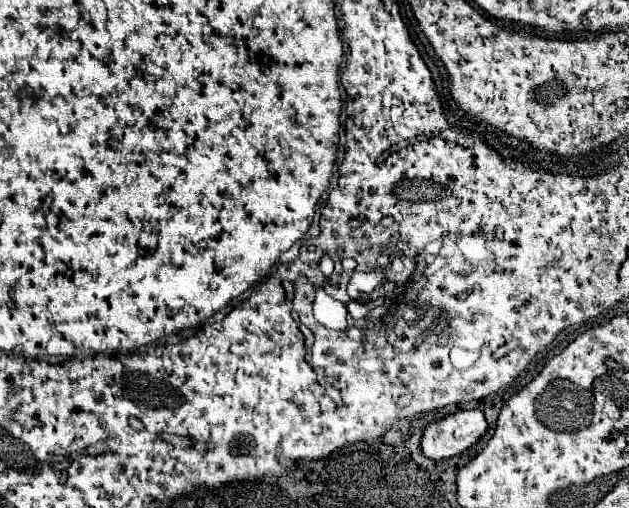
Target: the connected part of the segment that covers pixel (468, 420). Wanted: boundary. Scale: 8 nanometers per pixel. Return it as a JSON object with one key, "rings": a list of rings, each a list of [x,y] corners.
{"rings":[[[480,409],[458,411],[426,427],[422,435],[422,451],[430,459],[450,459],[478,443],[486,427]]]}

